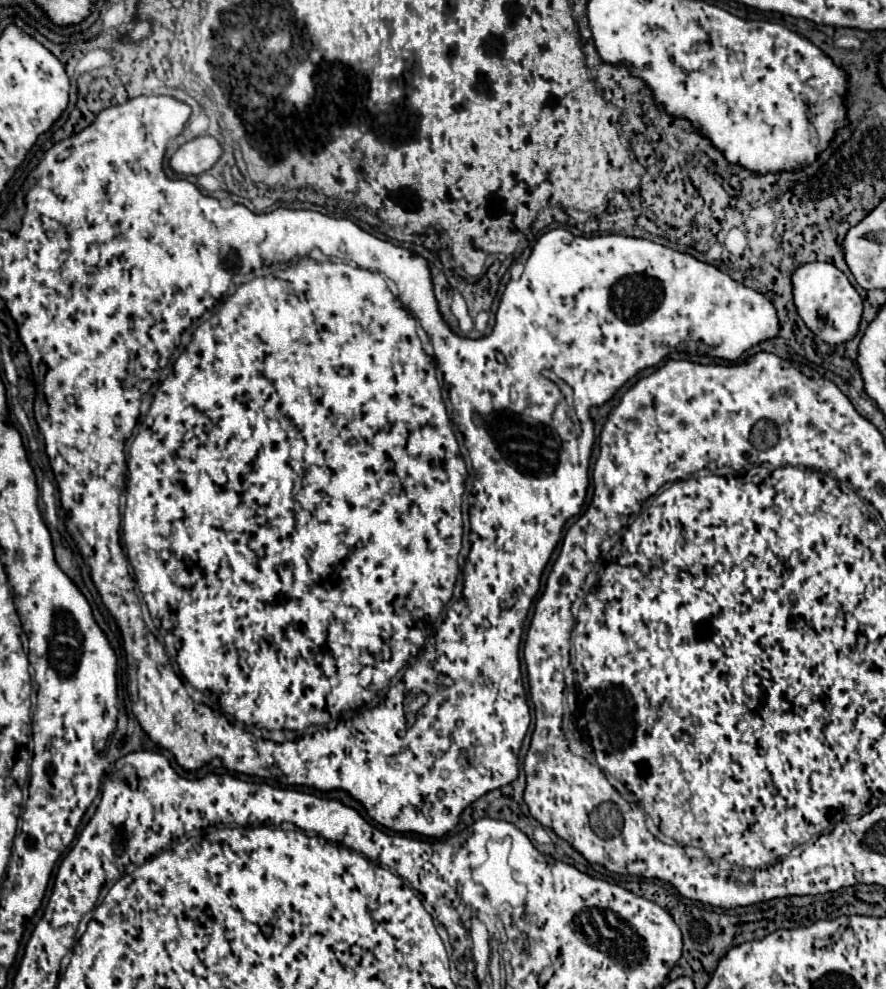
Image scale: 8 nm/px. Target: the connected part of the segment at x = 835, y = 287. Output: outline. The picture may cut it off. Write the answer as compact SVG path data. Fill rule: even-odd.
M808 262L798 266L792 274L792 294L800 318L820 340L828 344L842 344L852 340L858 332L862 318L862 298L834 264Z

